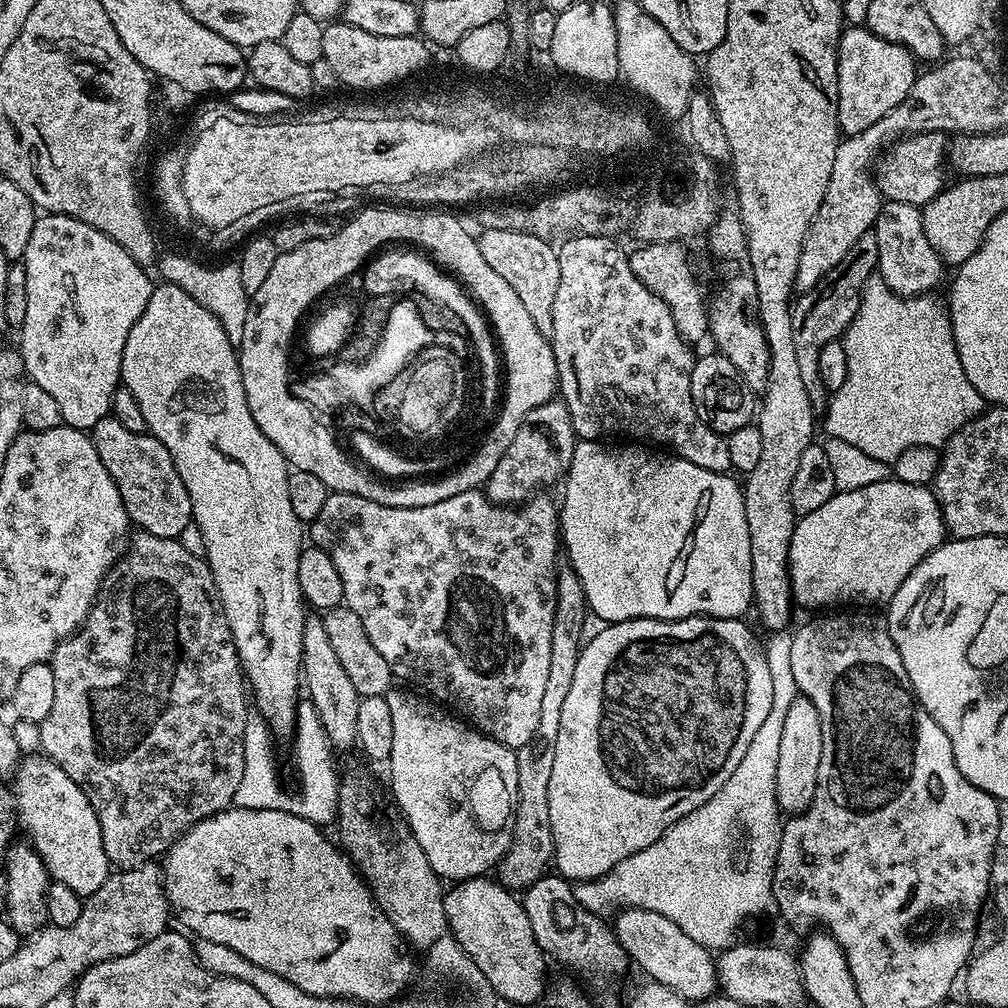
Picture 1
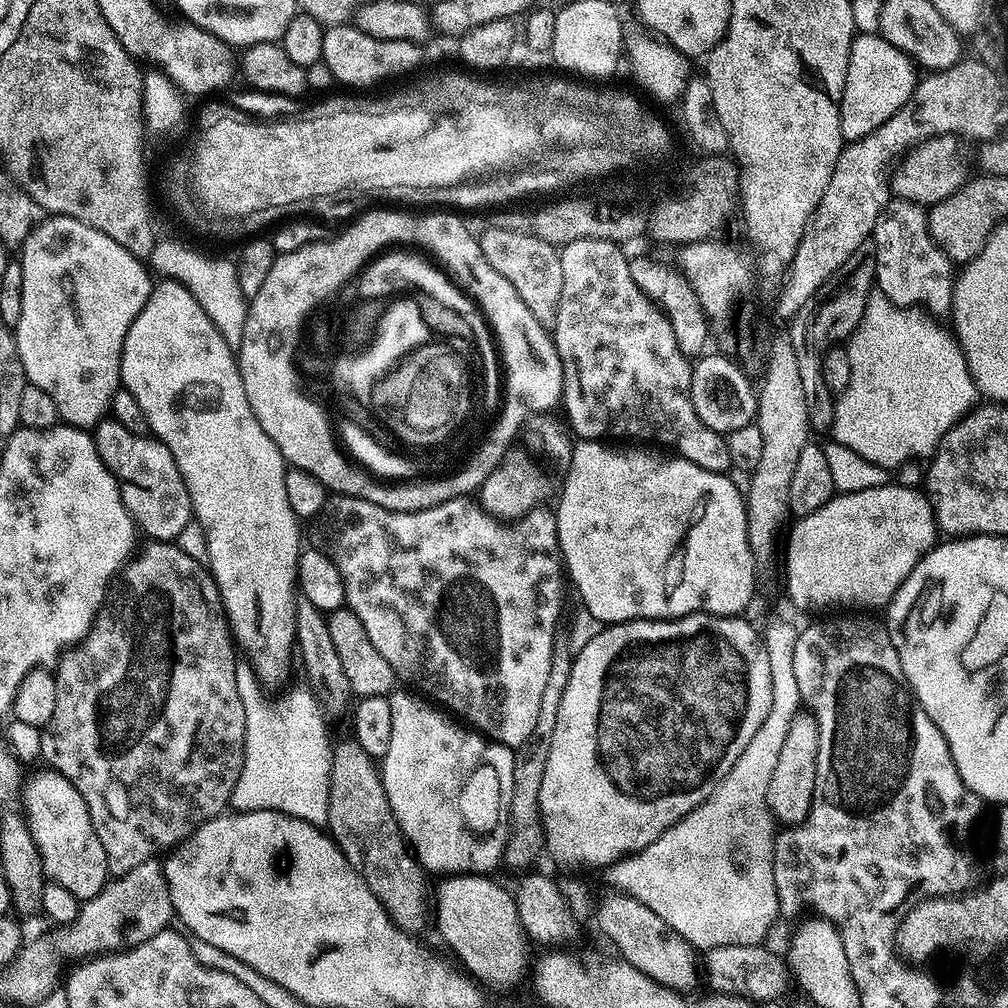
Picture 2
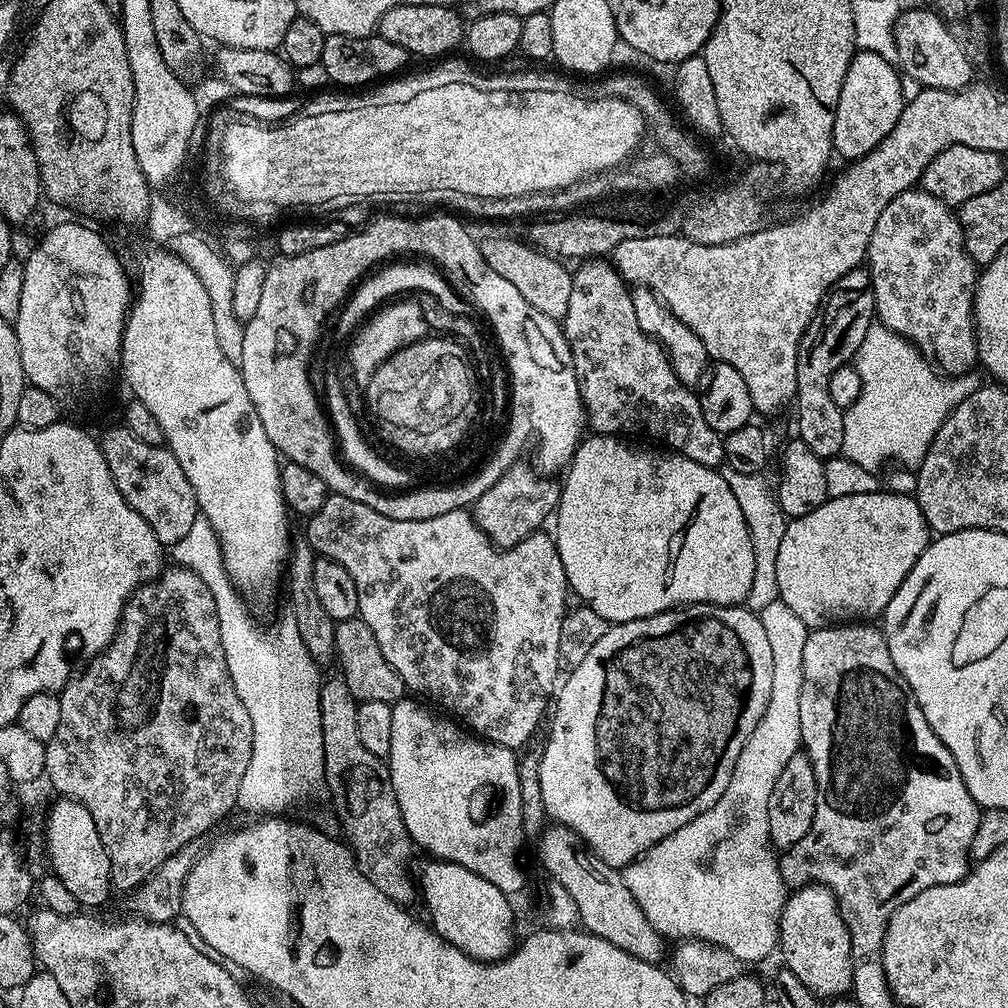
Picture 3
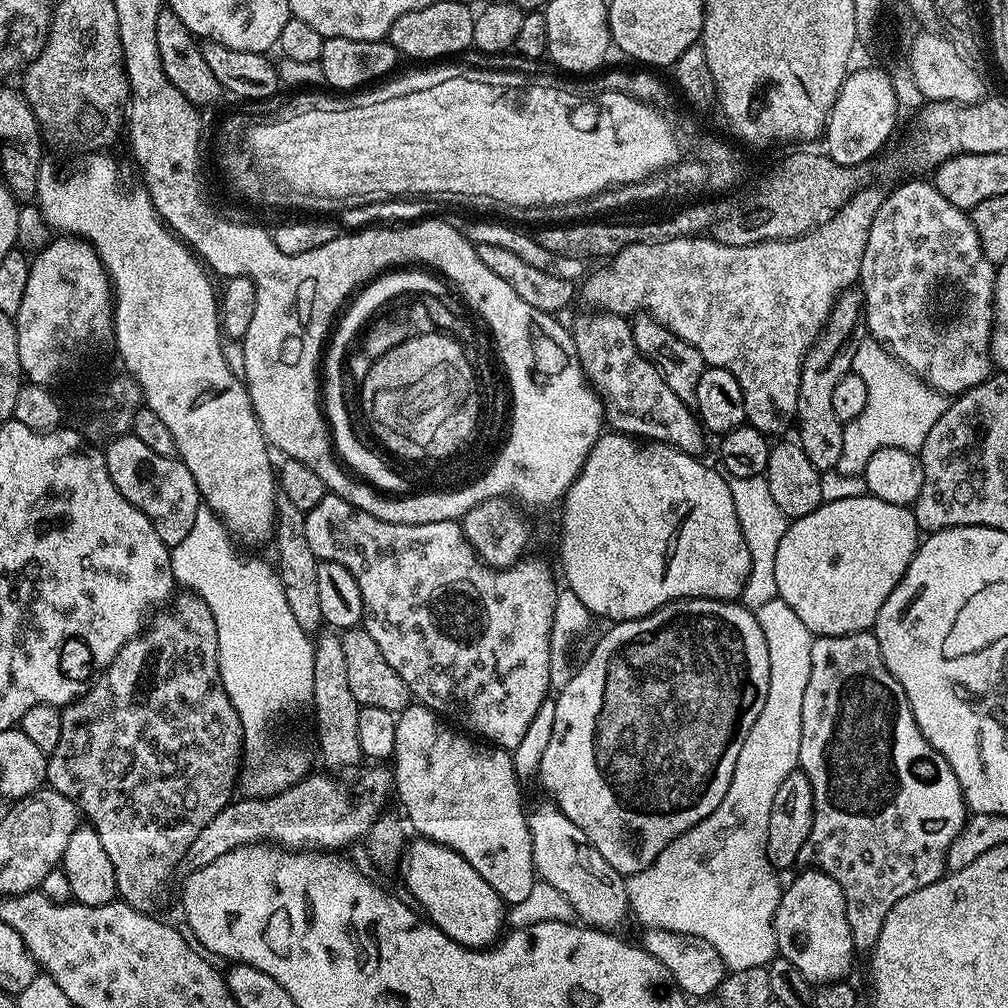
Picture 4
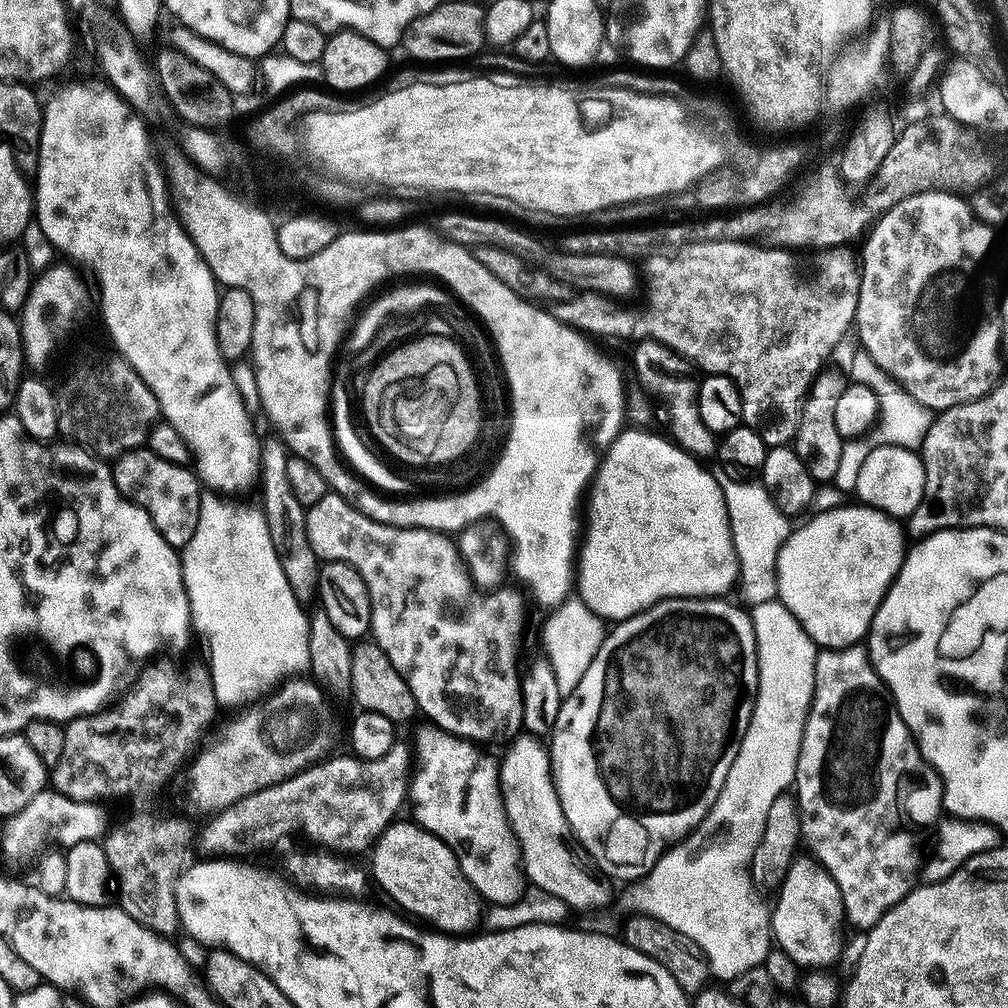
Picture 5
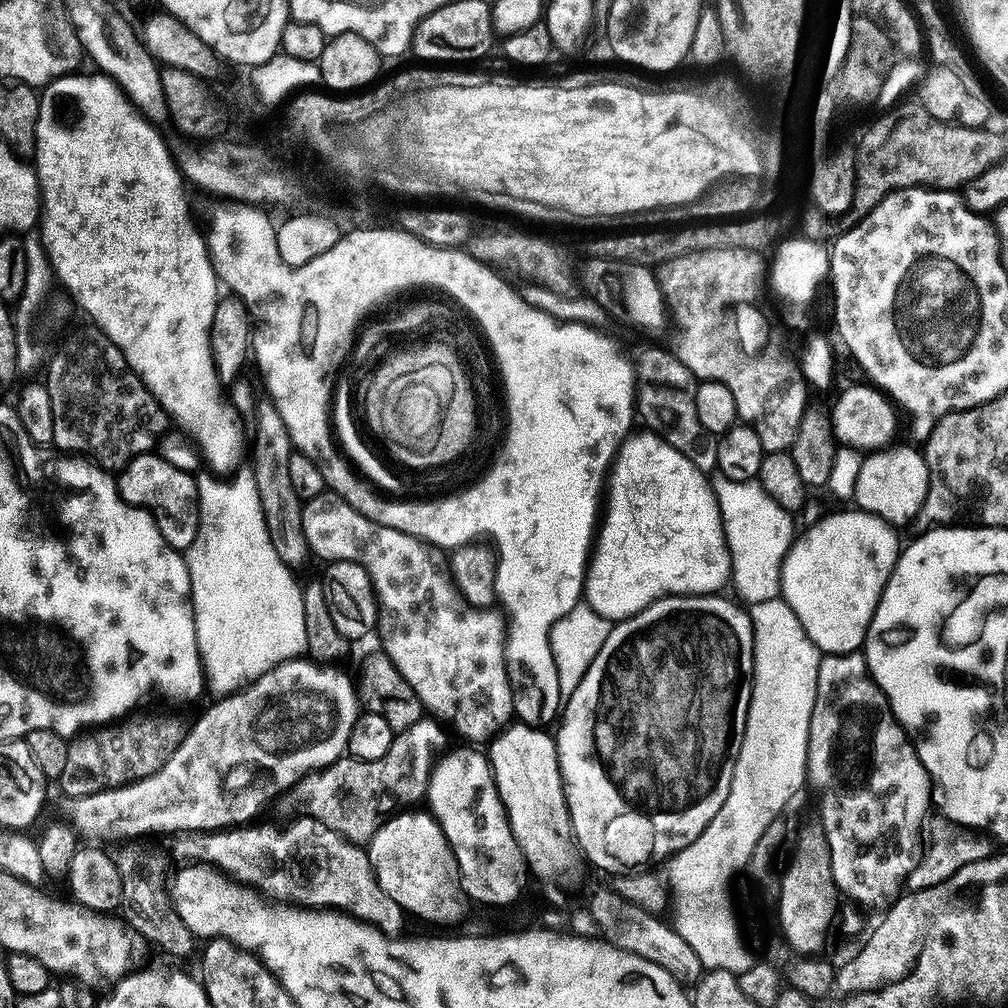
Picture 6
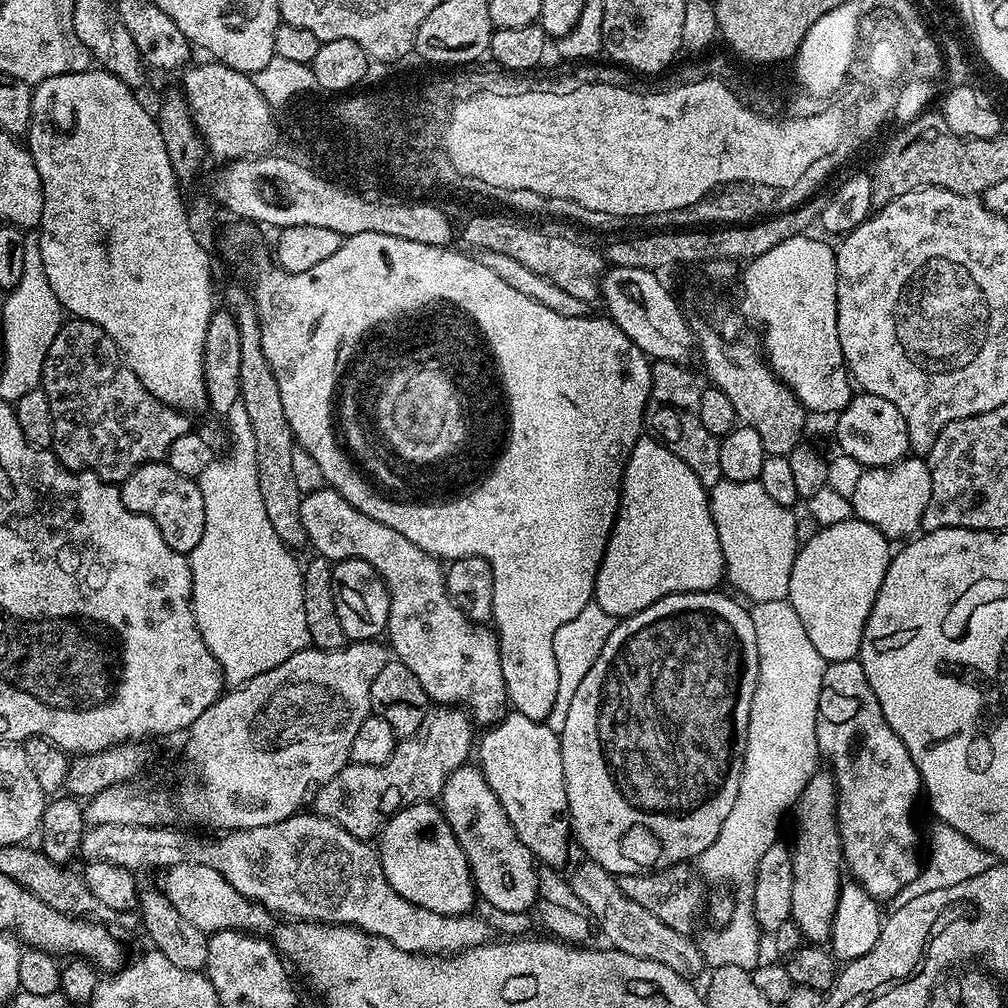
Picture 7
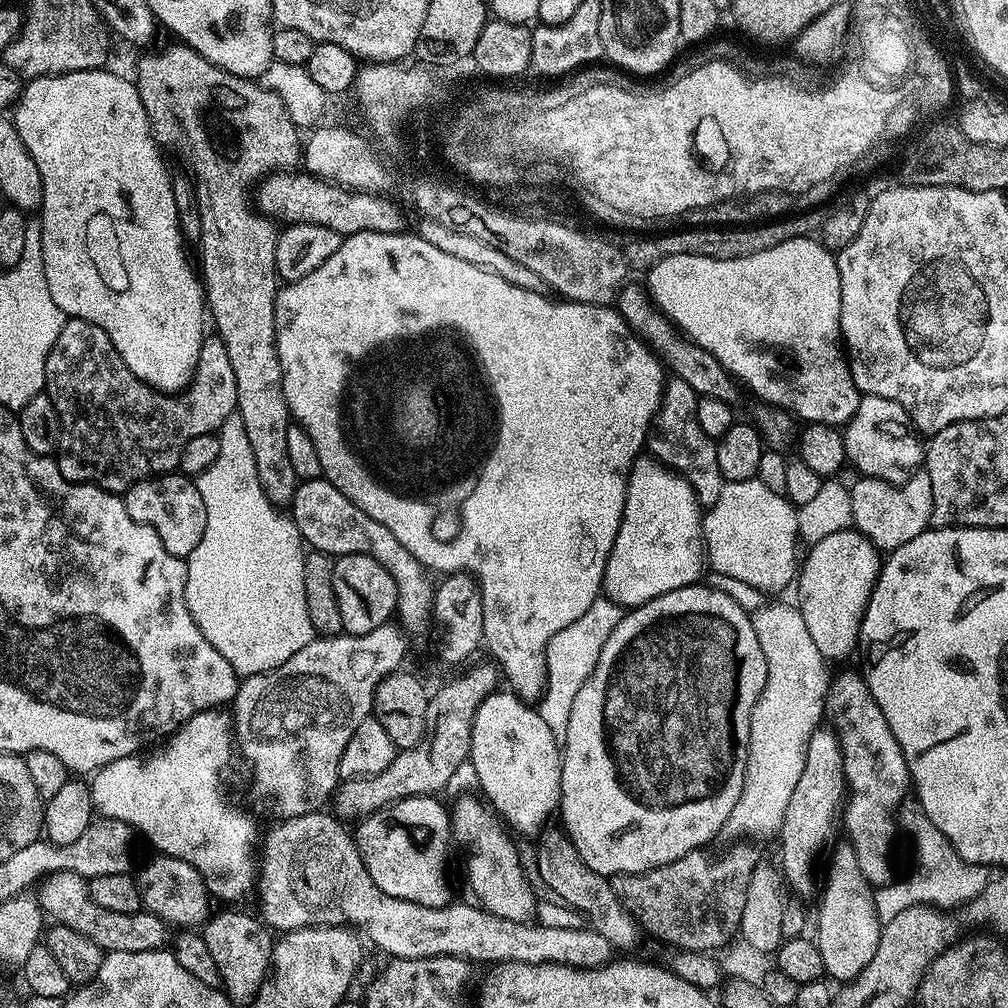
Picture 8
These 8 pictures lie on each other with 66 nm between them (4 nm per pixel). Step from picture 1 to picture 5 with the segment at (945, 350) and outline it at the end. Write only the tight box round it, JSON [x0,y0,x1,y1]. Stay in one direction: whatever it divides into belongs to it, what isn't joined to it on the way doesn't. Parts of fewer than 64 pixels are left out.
[834,350,934,494]

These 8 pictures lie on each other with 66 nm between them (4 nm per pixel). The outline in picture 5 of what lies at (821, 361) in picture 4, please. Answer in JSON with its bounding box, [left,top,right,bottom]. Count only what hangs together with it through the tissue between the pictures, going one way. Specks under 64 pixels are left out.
[794,366,850,482]

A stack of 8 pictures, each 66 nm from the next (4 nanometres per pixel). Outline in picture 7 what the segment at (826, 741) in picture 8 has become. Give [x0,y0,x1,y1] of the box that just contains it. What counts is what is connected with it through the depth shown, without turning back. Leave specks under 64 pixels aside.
[790,771,842,945]

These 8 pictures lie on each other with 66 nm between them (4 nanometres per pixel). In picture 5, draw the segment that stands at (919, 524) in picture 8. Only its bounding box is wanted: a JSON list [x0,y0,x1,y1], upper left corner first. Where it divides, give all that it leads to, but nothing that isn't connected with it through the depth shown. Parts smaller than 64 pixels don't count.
[854,444,924,518]

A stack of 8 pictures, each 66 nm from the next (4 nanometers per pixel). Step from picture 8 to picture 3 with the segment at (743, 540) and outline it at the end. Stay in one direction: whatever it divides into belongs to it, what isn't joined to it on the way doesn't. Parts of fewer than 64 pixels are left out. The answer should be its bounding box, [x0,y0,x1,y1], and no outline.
[720,464,788,614]

